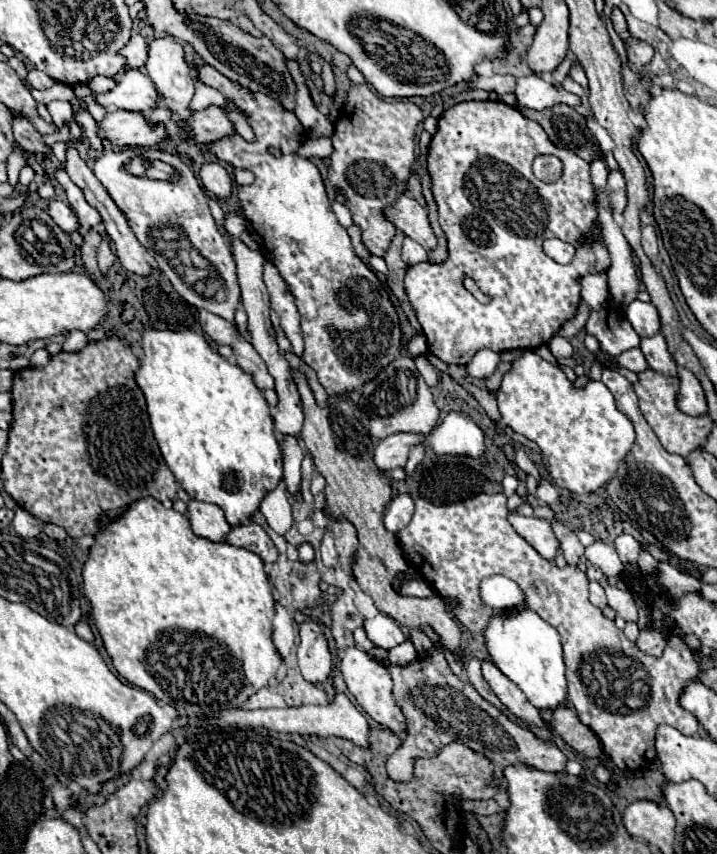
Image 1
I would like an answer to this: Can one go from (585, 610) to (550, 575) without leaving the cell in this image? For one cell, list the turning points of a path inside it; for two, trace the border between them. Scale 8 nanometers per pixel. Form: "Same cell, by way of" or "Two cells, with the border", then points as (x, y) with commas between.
Same cell, by way of (567, 590)

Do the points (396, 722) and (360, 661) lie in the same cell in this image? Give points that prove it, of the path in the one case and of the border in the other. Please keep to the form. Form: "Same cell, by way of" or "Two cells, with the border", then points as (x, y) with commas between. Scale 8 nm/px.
Same cell, by way of (376, 705)

